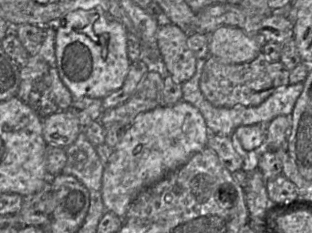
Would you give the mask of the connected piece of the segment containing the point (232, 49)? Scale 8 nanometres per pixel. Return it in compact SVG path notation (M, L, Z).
M220 26L210 35L210 55L225 64L254 60L263 49L265 40L247 34L238 27Z

